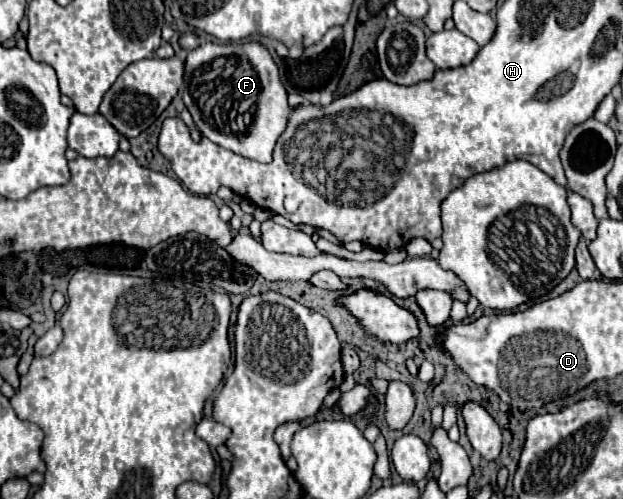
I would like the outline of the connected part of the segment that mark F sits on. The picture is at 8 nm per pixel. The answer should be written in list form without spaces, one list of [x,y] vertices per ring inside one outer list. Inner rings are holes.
[[[205,43],[187,53],[185,89],[181,97],[197,129],[209,141],[253,161],[271,163],[277,139],[289,117],[287,93],[279,81],[279,69],[269,51],[255,43]]]

